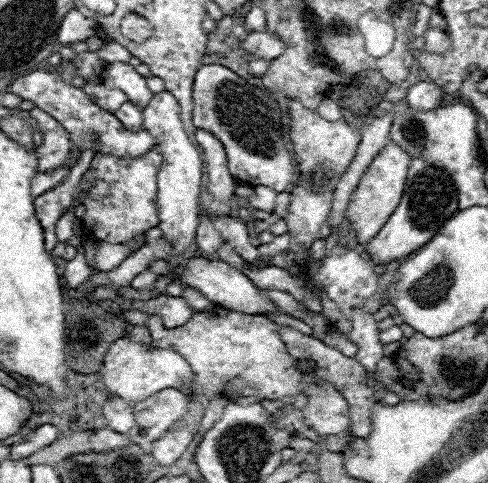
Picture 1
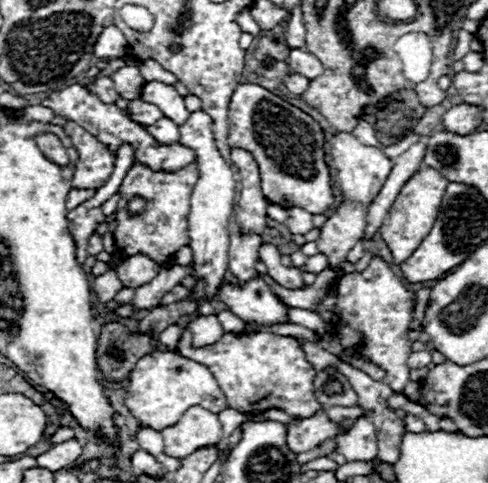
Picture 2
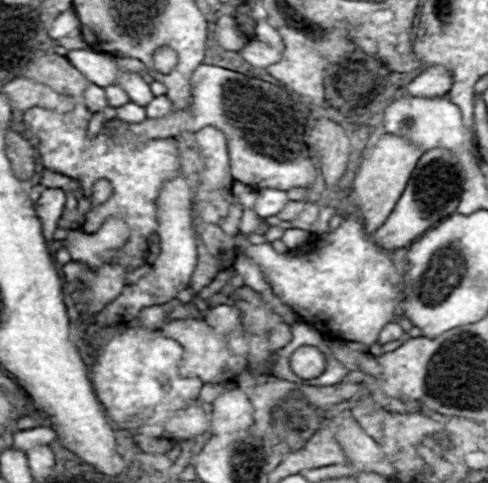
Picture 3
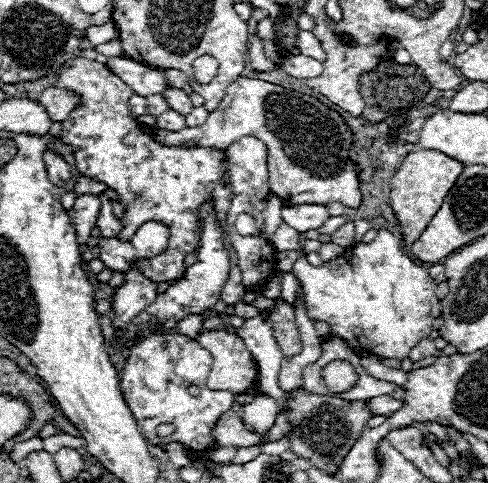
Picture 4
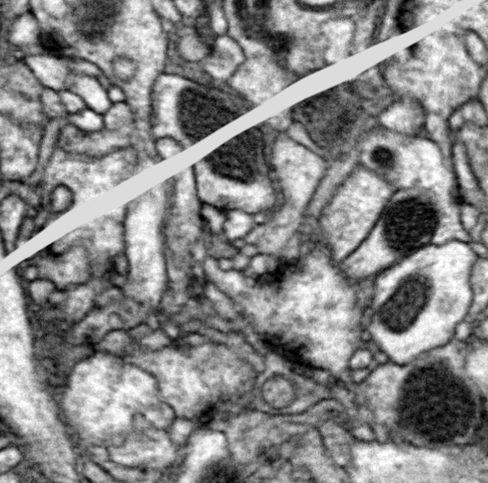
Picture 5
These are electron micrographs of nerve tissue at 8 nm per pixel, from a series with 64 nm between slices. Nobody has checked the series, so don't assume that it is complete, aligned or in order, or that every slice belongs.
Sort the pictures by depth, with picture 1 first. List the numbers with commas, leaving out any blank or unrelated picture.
1, 2, 5, 3, 4

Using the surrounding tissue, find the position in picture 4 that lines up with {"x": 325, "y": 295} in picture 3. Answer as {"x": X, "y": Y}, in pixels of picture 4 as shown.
{"x": 358, "y": 310}

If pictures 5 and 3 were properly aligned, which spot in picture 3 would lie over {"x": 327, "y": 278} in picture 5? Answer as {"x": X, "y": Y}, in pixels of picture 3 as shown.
{"x": 358, "y": 252}

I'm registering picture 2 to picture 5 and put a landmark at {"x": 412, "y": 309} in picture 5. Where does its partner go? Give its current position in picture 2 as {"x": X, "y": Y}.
{"x": 475, "y": 314}

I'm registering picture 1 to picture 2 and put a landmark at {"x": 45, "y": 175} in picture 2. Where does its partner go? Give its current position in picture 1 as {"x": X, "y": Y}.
{"x": 11, "y": 162}

